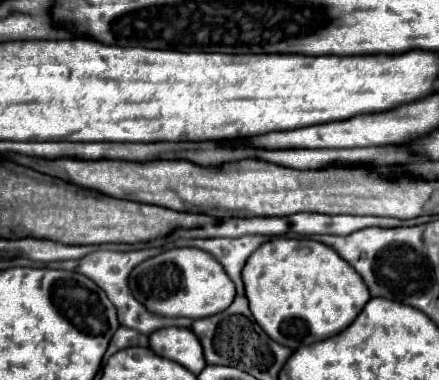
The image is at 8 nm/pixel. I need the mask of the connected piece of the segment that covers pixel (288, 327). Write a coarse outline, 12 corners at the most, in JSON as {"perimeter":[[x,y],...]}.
{"perimeter":[[277,237],[241,275],[289,349],[343,331],[371,297],[335,249]]}

